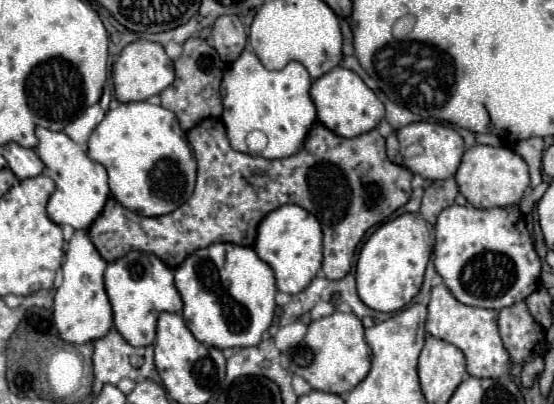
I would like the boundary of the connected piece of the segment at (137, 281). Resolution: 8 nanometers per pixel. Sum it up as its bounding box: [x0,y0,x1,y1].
[105,251,183,347]

